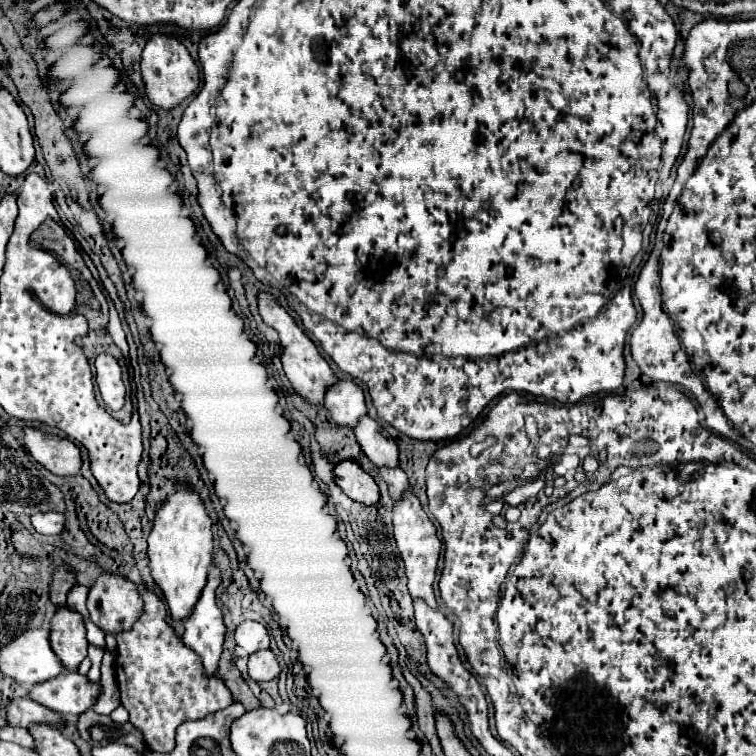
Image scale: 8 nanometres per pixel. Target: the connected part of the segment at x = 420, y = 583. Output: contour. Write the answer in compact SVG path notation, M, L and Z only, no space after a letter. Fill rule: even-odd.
M407 491L407 497L393 507L393 527L395 527L395 541L401 553L401 559L405 563L405 575L407 575L407 587L413 599L423 599L431 609L437 607L435 595L433 595L433 579L437 571L437 559L441 551L441 541L435 535L435 525L429 521L425 511L419 505L419 499L413 495L413 491Z

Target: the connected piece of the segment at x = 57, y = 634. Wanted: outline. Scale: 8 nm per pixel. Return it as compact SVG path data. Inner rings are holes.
M59 609L51 619L51 649L61 659L63 667L69 671L77 671L79 663L87 657L87 639L85 625L81 617L69 613L69 609Z

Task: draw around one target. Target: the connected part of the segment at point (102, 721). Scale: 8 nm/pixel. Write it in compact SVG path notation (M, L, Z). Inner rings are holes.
M87 709L85 713L79 715L77 731L79 731L79 737L93 747L121 743L121 745L129 745L133 749L145 751L143 735L139 733L139 729L135 729L131 723L119 725L111 721L111 717L97 715L93 709Z

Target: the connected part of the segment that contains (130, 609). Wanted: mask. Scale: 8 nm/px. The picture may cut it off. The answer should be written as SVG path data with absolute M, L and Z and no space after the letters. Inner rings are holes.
M103 573L89 589L87 609L95 625L105 633L117 635L123 629L131 629L139 609L143 609L143 599L139 597L135 583L121 575Z

